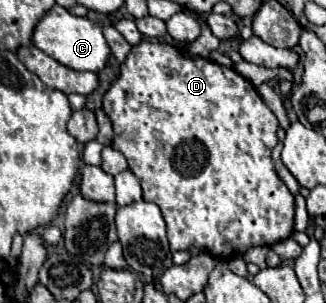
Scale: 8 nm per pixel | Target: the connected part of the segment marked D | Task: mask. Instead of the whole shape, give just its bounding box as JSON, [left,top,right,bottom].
[102,41,294,261]

